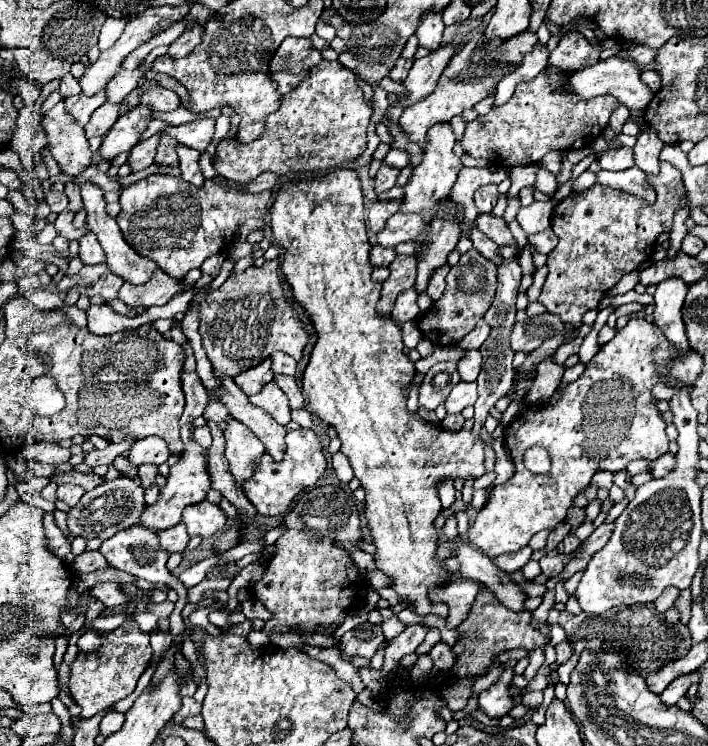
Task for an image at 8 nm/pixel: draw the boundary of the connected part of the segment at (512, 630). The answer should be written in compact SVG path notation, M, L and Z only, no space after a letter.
M490 590L478 592L476 602L470 610L470 616L458 626L458 630L464 634L464 638L454 646L458 660L456 660L456 666L450 670L450 674L454 674L456 678L482 674L492 664L496 654L502 654L506 650L514 650L514 648L534 650L548 642L544 636L540 636L540 630L530 626L530 612L526 612L526 610L512 612L512 610L504 608Z

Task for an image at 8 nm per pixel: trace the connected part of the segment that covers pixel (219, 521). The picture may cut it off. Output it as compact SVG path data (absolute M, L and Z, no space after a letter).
M204 500L200 504L192 504L192 506L184 508L182 522L188 526L190 536L210 538L216 532L224 530L226 516L224 516L224 512L220 510L218 504L212 504L208 500Z

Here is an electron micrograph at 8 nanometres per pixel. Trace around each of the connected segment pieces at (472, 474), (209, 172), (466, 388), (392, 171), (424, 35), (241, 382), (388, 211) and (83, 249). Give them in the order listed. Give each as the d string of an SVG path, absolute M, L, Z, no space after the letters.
M334 168L332 172L328 172L326 176L322 178L314 178L314 180L298 180L298 182L288 182L286 186L282 186L282 190L278 192L276 196L276 202L274 206L270 208L270 226L272 226L272 234L274 234L274 240L282 246L282 266L280 270L284 272L288 284L292 286L292 292L294 292L294 298L304 306L304 310L310 314L312 322L314 322L314 328L318 332L318 342L312 350L312 356L310 356L310 364L306 366L304 370L304 392L308 394L308 402L312 406L312 410L320 416L320 420L324 420L326 424L334 426L336 432L338 432L338 438L342 440L342 452L348 456L350 460L350 466L354 470L354 476L360 480L360 486L364 488L366 492L366 508L364 508L364 518L368 520L368 528L370 528L370 538L372 538L372 544L376 546L376 552L374 552L374 562L376 562L376 568L382 570L388 578L390 578L390 588L396 590L400 602L408 600L412 610L418 614L418 616L426 616L426 614L436 614L440 618L446 618L448 616L448 606L444 602L430 602L428 594L430 590L434 588L440 588L444 584L450 582L450 572L448 568L444 566L442 560L436 558L436 548L438 548L438 530L434 528L434 520L438 518L440 510L442 510L442 504L440 504L440 498L438 498L438 484L444 482L444 480L456 480L456 478L462 478L462 480L468 480L468 478L480 478L484 474L484 442L480 436L474 436L470 430L458 430L458 432L452 432L452 430L444 430L444 428L438 428L434 426L432 422L426 422L424 418L420 418L418 414L412 414L408 412L406 408L406 400L408 400L408 384L412 382L414 374L416 374L416 368L414 368L414 362L410 362L408 356L404 356L404 344L402 344L402 332L400 328L396 326L394 320L390 318L382 318L378 312L376 312L376 302L380 300L380 284L374 284L372 282L372 264L368 260L368 252L370 252L370 244L368 244L368 236L366 236L366 224L364 224L364 214L362 214L362 190L360 190L360 178L354 170L350 168Z
M207 152L201 155L199 166L203 176L206 179L214 179L218 176L218 173L215 171L212 165L211 158L209 157Z
M458 382L450 396L446 398L446 412L448 414L460 414L466 406L472 406L476 402L476 382Z
M382 164L378 174L376 174L376 192L384 192L388 188L392 188L396 184L396 178L398 178L398 168L394 166L388 166L388 164Z
M434 12L424 14L424 20L422 20L422 24L418 26L418 30L416 30L418 46L428 48L430 52L432 52L432 50L438 50L438 46L440 46L440 42L442 42L442 32L444 32L442 14L434 14Z
M264 360L264 362L258 364L256 368L250 368L250 370L242 372L242 374L238 374L238 376L234 378L236 386L238 386L246 396L254 396L256 392L260 392L260 388L262 388L264 384L268 384L268 382L274 380L274 374L272 374L272 370L270 370L270 364L272 364L270 360Z
M386 200L386 202L374 202L370 212L368 212L368 226L372 232L380 232L386 224L386 220L390 216L394 216L400 208L400 202L398 200Z
M88 232L88 234L84 234L80 238L80 254L78 254L78 258L84 264L102 264L102 262L106 262L104 250L100 248L100 242L96 240L94 232Z

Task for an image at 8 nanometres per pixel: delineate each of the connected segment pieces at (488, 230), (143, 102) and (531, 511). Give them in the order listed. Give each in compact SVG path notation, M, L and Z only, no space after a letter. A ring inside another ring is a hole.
M480 214L476 218L476 228L484 232L490 240L494 240L498 246L514 246L516 254L522 254L522 248L516 244L514 236L510 234L504 218L498 218L494 214Z
M152 86L144 92L140 92L140 106L146 106L150 110L170 112L180 106L180 98L172 90L166 90L162 86Z
M632 318L608 344L600 346L600 352L586 364L584 374L564 390L558 404L542 408L542 404L528 406L522 402L520 418L504 434L516 472L508 482L494 486L488 504L468 530L468 544L488 554L488 558L516 552L536 532L560 524L568 508L574 506L574 498L586 490L596 472L620 472L636 458L656 460L666 454L666 424L656 408L652 386L660 382L656 364L666 362L670 354L672 346L660 328L644 318ZM534 444L546 446L550 454L552 468L548 474L532 474L522 464L522 454Z

